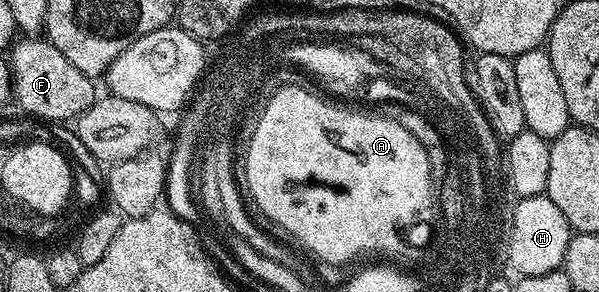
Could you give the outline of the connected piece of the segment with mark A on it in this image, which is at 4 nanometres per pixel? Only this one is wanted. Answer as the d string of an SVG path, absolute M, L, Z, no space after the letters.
M288 83L285 86L287 93L280 94L280 97L276 99L274 105L270 105L266 111L264 111L264 116L262 119L262 125L256 126L256 135L254 137L254 149L249 149L248 151L248 161L244 165L244 171L246 171L246 181L250 184L250 193L254 196L254 201L258 204L258 209L271 221L274 225L279 225L286 233L291 233L304 248L310 253L315 253L322 261L327 261L330 265L342 265L345 261L350 261L353 257L358 257L361 253L374 253L382 254L386 249L398 249L398 237L394 237L394 221L410 221L412 219L417 219L417 217L422 217L428 212L428 207L430 205L430 185L426 181L426 162L428 161L428 155L425 153L425 147L423 147L420 142L418 142L406 129L398 129L398 125L390 125L390 121L381 121L376 115L368 115L364 111L359 111L358 113L354 109L346 109L341 104L336 106L334 109L328 108L328 103L321 96L318 97L314 93L309 93L306 89L301 89L300 86L294 83Z

